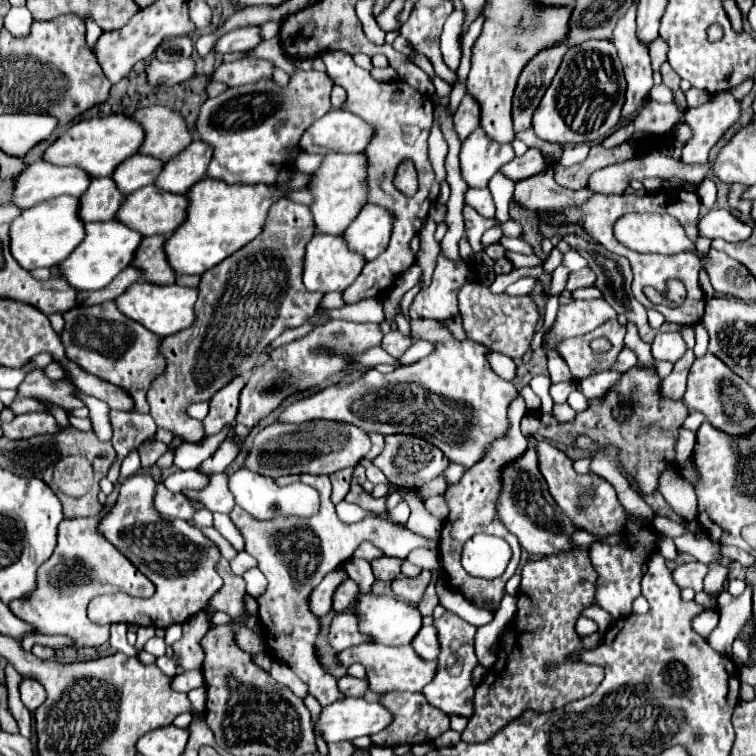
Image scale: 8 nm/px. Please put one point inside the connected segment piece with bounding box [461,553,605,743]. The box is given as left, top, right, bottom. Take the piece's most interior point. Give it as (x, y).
(535, 651)

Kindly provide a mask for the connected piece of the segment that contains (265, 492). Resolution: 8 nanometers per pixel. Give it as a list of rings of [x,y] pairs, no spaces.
[[[239,469],[229,477],[229,491],[235,497],[235,503],[245,509],[255,519],[273,519],[281,515],[293,515],[293,517],[309,517],[319,511],[319,495],[317,489],[305,485],[305,483],[291,483],[285,487],[275,485],[273,479],[263,477],[259,473],[253,473],[249,469]]]

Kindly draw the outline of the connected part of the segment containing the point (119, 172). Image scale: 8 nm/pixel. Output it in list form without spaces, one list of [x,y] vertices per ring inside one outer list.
[[[133,155],[129,159],[125,159],[125,163],[121,163],[115,173],[113,173],[113,179],[119,187],[121,193],[129,195],[129,193],[135,193],[137,189],[145,187],[145,185],[151,185],[157,175],[161,173],[161,167],[165,163],[161,159],[153,159],[151,155]]]

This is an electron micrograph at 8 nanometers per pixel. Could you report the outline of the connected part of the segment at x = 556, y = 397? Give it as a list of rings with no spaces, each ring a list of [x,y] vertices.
[[[573,381],[551,385],[551,399],[553,399],[553,403],[565,403],[565,401],[567,401],[567,395],[569,395],[573,389],[575,389],[575,383],[573,383]]]

